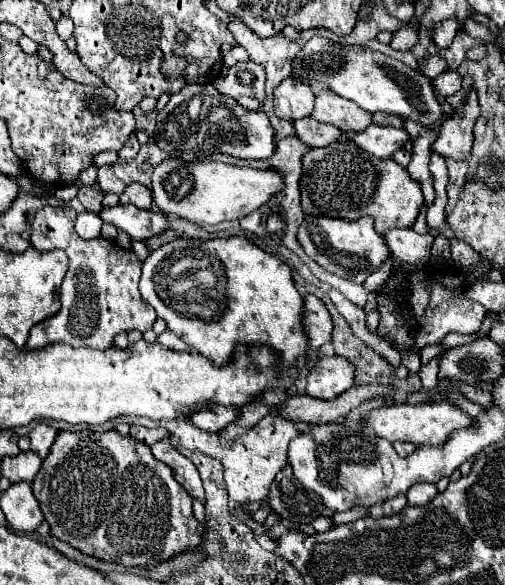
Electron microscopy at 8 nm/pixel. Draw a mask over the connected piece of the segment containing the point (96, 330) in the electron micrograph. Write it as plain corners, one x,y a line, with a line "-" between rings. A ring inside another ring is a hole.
44,206
36,212
30,226
30,242
36,250
64,250
70,258
68,272
60,288
62,308
36,324
30,330
26,348
40,350
48,344
68,344
68,346
88,346
88,348
108,348
114,336
120,332
140,330
146,332
156,320
154,308
142,300
138,292
142,262
132,250
120,248
114,240
94,238
82,240
76,230
76,210
70,206

